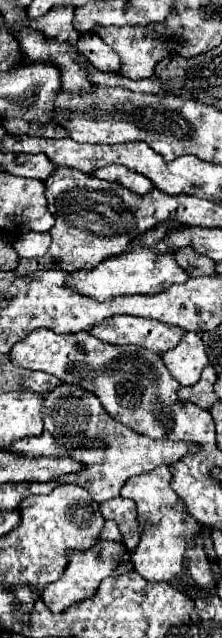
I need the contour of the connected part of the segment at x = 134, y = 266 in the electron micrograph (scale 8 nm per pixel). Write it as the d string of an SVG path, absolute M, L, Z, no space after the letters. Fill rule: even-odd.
M135 248L131 252L105 258L93 270L71 272L71 276L67 278L67 284L73 290L77 290L79 294L91 296L91 298L103 302L103 300L111 300L111 298L117 298L123 294L159 294L161 290L167 290L173 284L187 282L189 278L191 278L191 274L175 262L173 254L167 254L167 252L159 254L153 248Z

